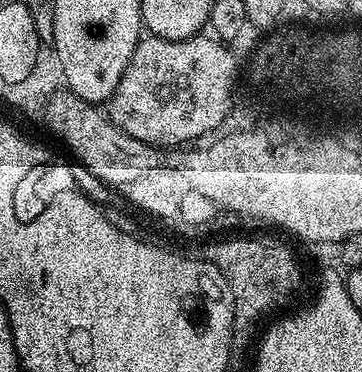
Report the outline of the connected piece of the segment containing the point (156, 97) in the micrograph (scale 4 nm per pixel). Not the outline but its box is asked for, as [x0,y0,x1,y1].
[111,33,241,145]

